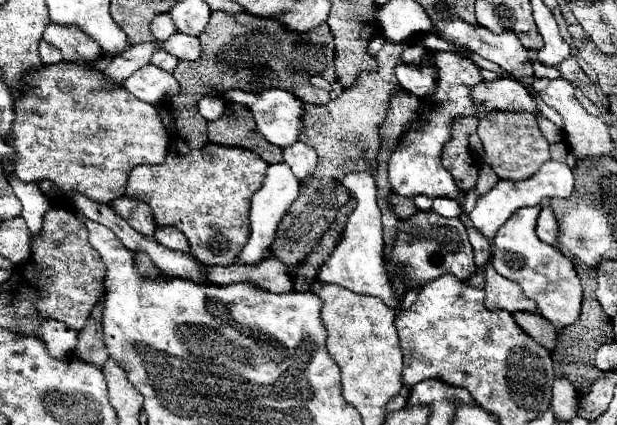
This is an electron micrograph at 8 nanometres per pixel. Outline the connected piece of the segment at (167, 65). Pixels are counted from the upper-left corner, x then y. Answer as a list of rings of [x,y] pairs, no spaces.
[[[160,48],[160,50],[156,50],[156,52],[152,54],[152,64],[158,66],[158,68],[162,68],[162,70],[172,72],[172,70],[176,68],[176,64],[178,64],[178,58]]]

